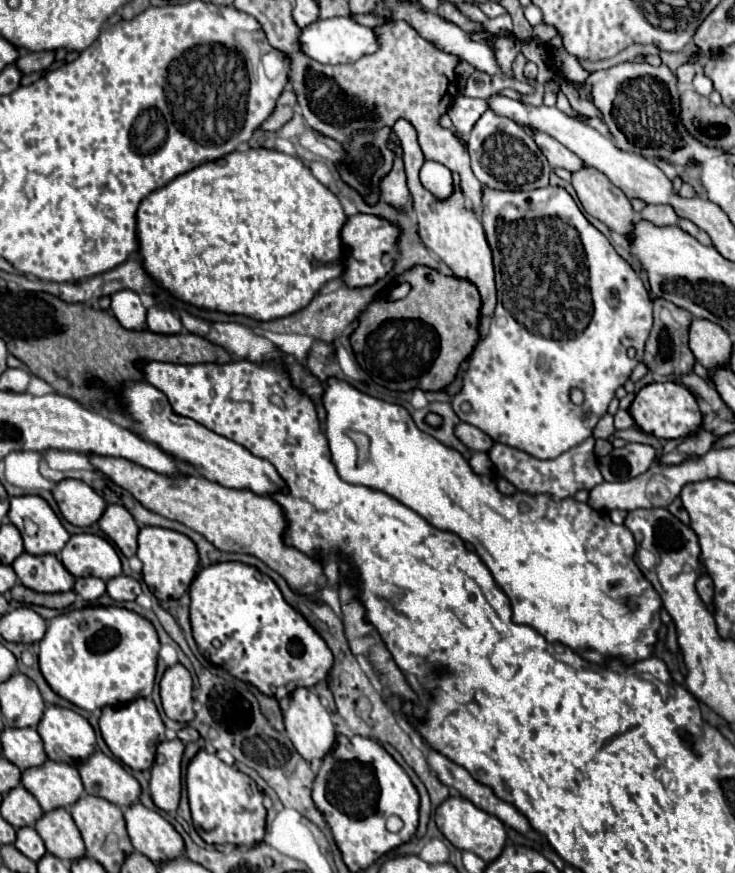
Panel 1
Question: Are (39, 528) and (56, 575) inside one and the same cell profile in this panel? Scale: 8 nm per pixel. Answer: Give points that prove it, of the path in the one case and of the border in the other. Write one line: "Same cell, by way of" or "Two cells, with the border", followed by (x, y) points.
Two cells, with the border (25, 551), (29, 554), (34, 554), (35, 556), (44, 556), (45, 554), (58, 555)

